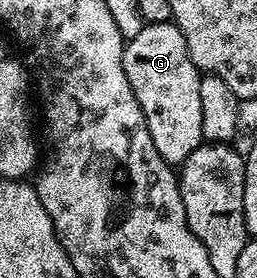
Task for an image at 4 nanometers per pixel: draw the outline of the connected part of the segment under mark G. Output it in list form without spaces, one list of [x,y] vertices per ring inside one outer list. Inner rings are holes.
[[[171,20],[146,23],[138,36],[126,41],[124,71],[139,102],[139,108],[143,108],[143,120],[147,120],[147,132],[151,132],[151,140],[159,156],[163,156],[163,160],[170,166],[180,167],[181,163],[187,160],[187,156],[195,152],[195,148],[203,145],[203,107],[200,93],[200,82],[203,76],[190,59],[182,30]]]

